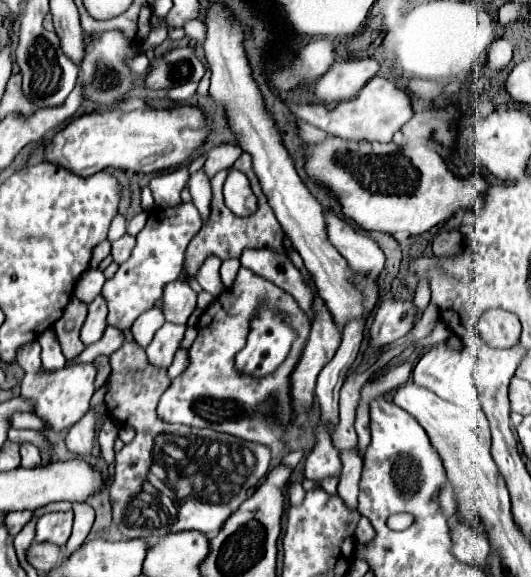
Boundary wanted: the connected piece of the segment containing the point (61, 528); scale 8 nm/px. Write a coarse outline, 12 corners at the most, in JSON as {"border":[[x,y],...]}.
{"border":[[46,513],[38,519],[36,541],[66,545],[72,513]]}

